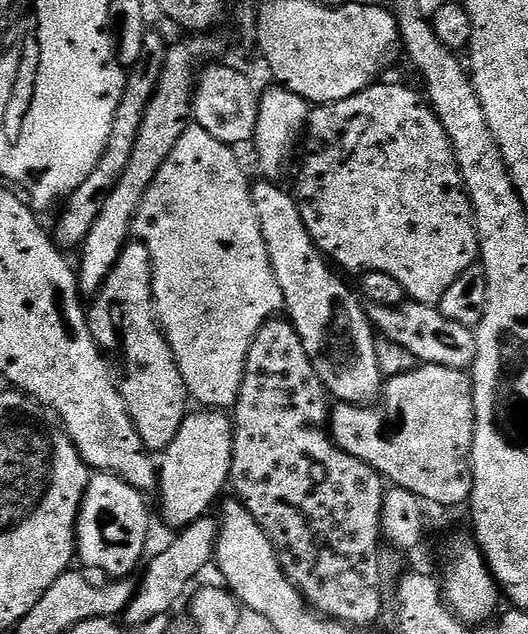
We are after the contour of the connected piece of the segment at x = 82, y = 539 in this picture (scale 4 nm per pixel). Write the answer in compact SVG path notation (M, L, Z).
M97 474L90 479L81 503L81 513L77 519L76 555L89 568L97 572L106 572L109 578L129 578L133 571L146 559L145 543L149 540L149 508L145 505L146 497L131 487L120 476Z

